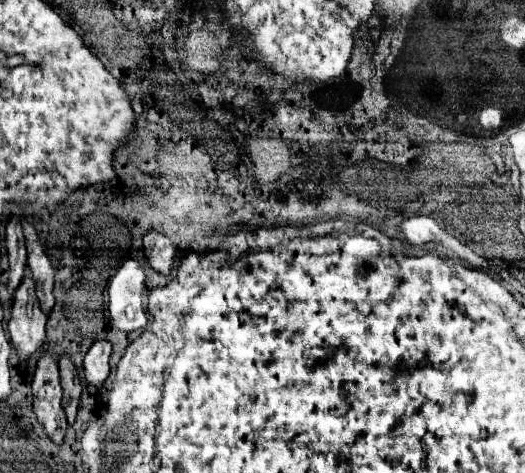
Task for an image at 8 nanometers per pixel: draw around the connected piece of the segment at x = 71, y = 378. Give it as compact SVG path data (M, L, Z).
M63 356L59 360L59 370L61 370L61 386L63 386L63 410L67 414L67 422L73 424L77 416L77 404L81 396L81 382L79 374L69 360L69 356Z

